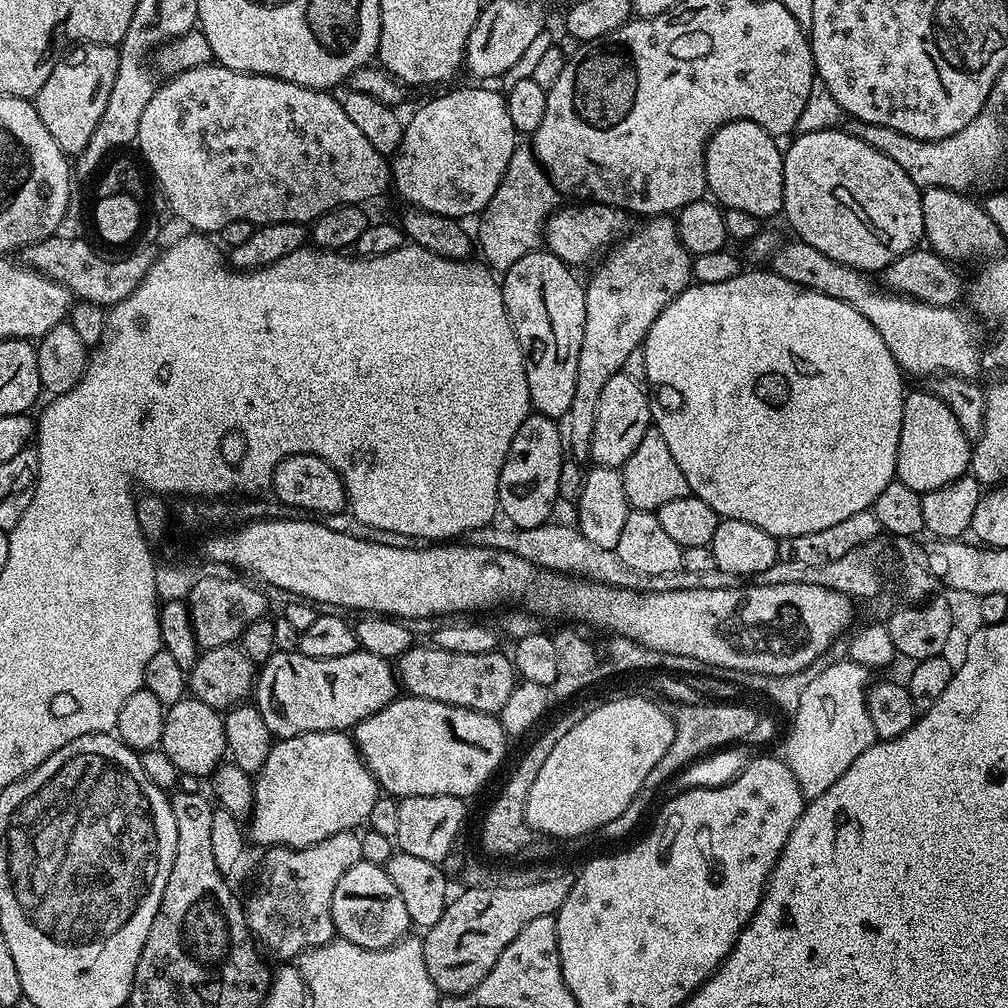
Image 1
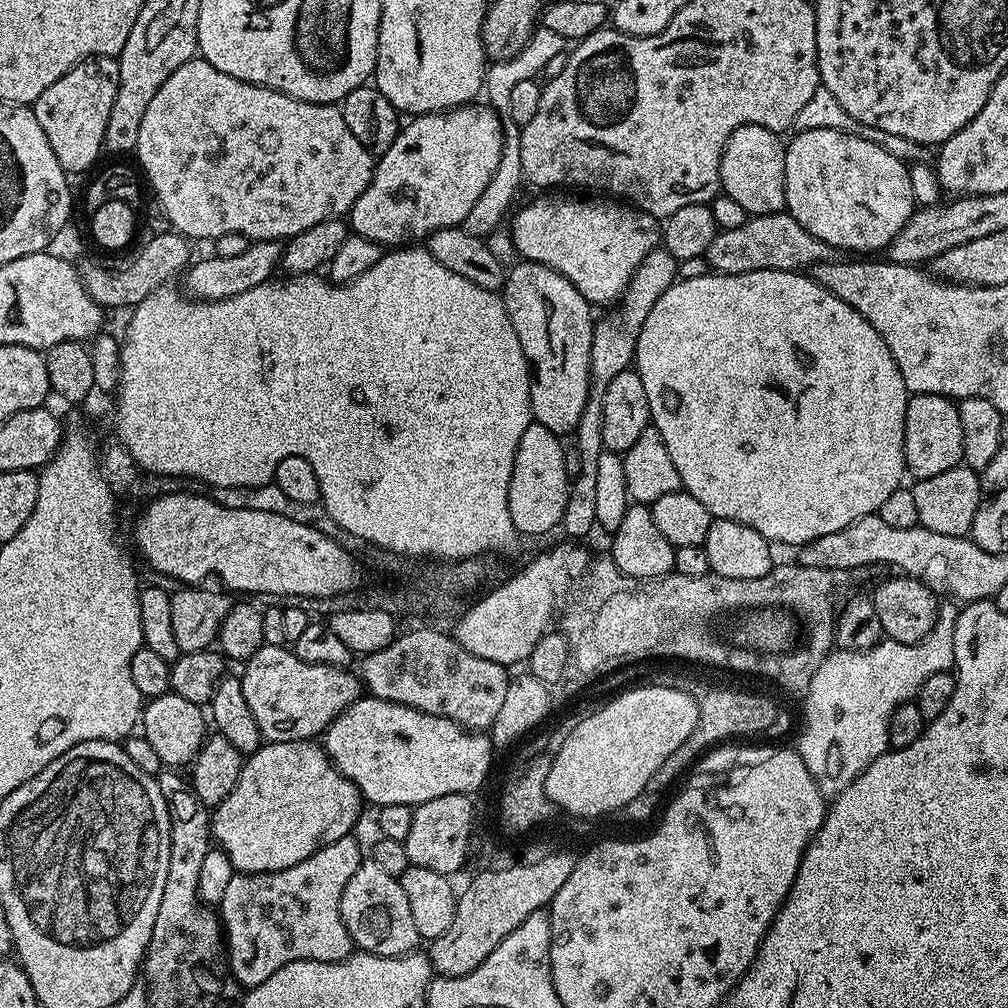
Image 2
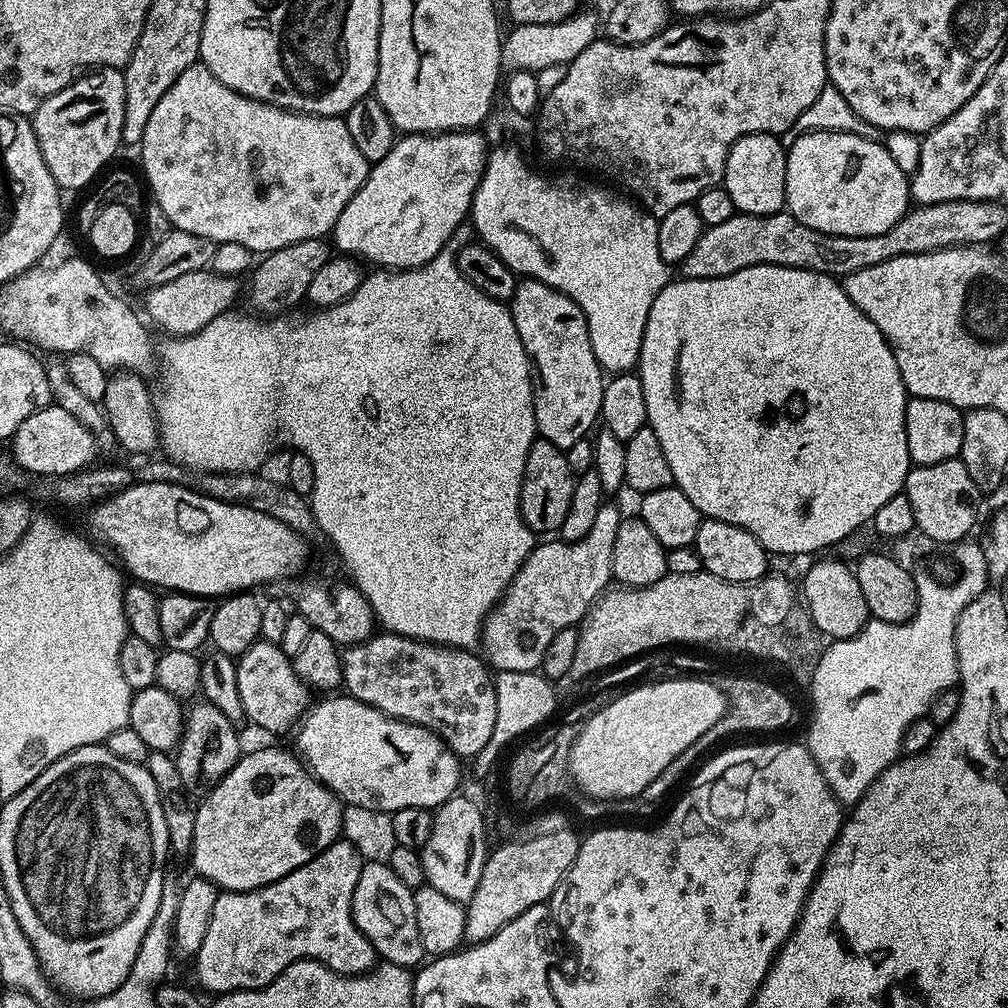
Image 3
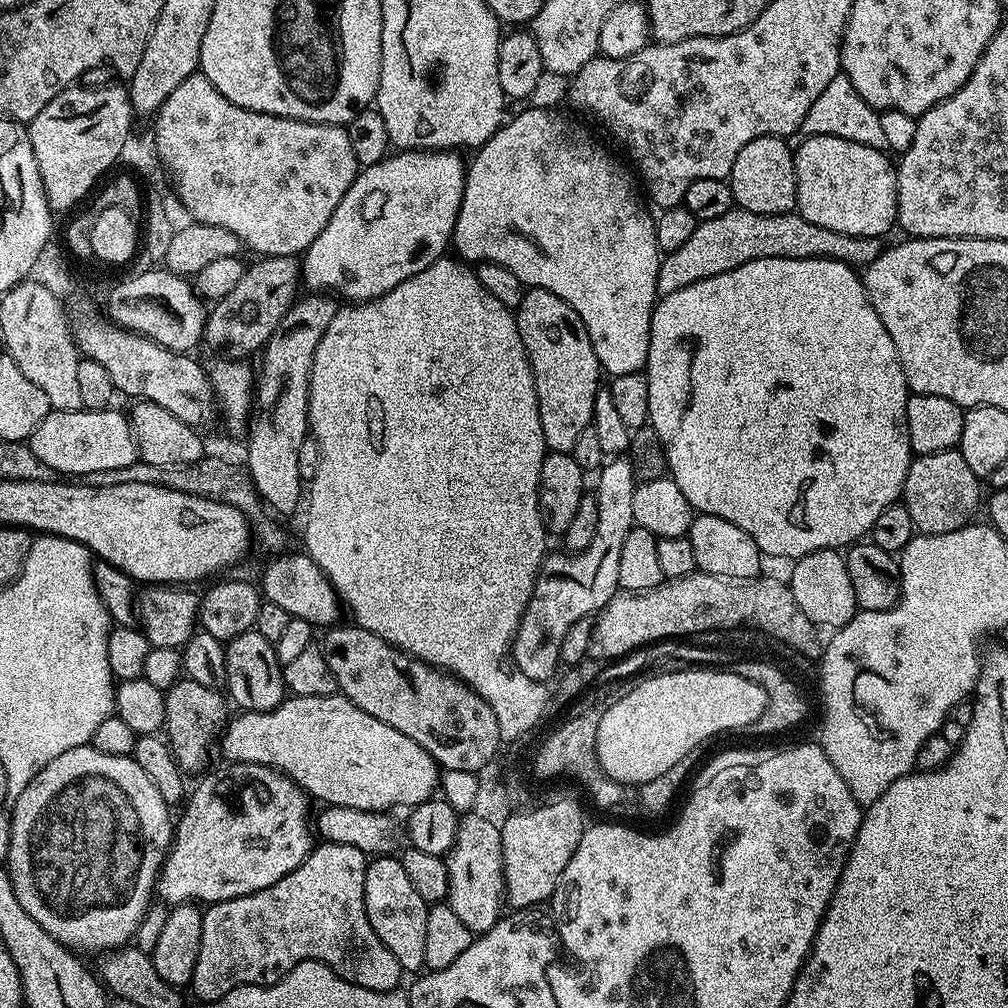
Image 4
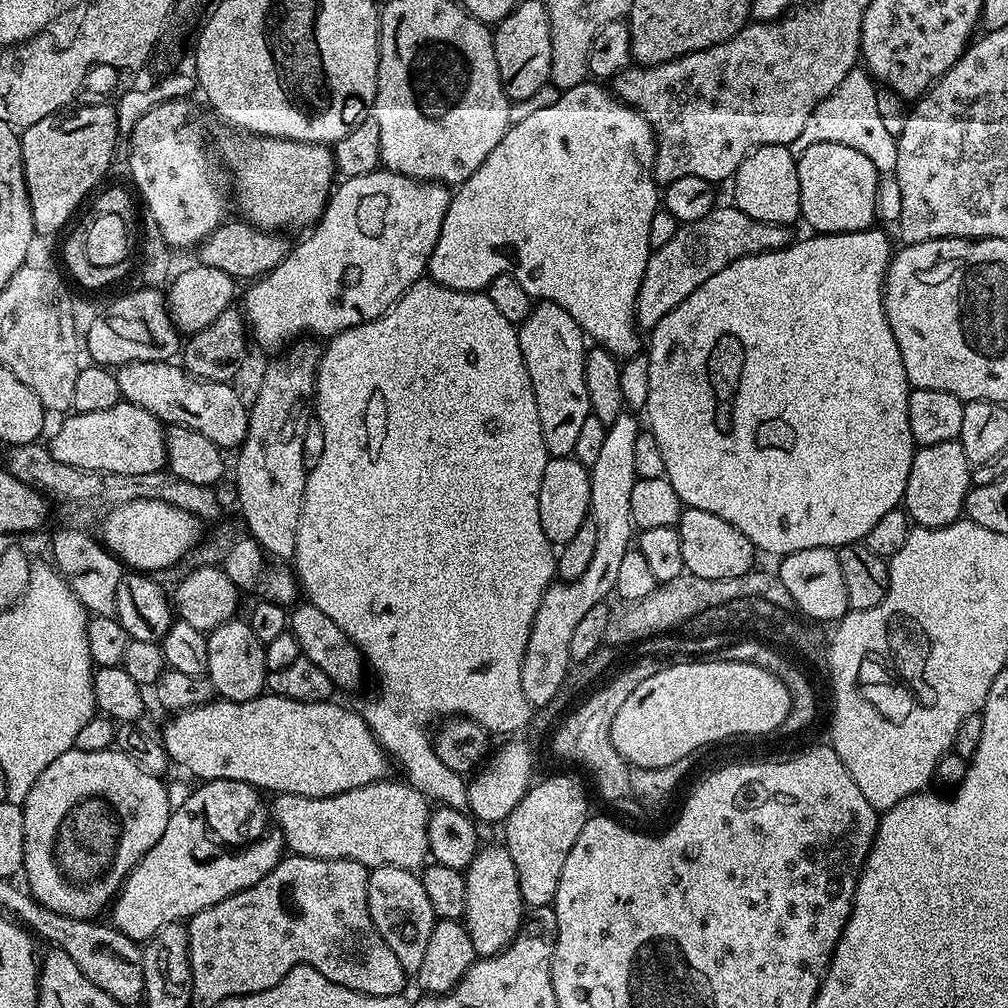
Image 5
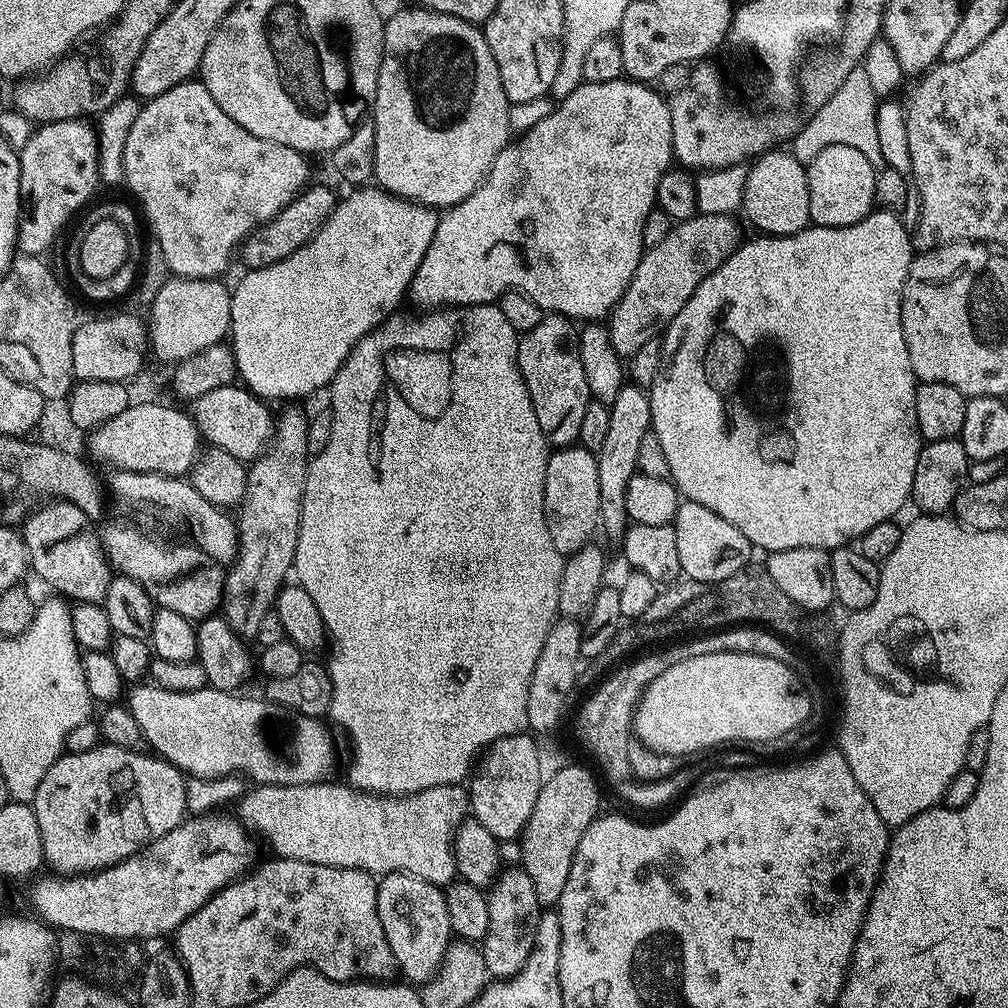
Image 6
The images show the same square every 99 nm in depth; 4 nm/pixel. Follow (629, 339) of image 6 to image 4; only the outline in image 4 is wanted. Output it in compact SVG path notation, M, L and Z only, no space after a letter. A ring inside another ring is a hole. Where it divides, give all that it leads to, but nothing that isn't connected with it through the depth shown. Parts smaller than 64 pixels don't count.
M733 206L719 218L699 221L694 234L690 234L682 246L661 259L656 291L660 296L669 296L674 294L674 290L682 290L682 286L702 282L702 278L726 274L758 258L830 258L863 270L880 256L880 243L874 236L838 234L834 230L826 230L826 226L814 226L814 222L806 222L806 218L795 211L771 216Z

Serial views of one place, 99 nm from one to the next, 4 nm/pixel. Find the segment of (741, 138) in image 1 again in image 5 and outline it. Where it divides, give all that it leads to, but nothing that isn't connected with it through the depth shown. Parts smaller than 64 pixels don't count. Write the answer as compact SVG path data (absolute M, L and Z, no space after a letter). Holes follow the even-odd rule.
M771 144L755 148L740 163L734 177L736 183L736 200L734 206L742 214L750 214L758 222L767 224L795 225L800 215L800 187L798 186L797 157L787 144Z

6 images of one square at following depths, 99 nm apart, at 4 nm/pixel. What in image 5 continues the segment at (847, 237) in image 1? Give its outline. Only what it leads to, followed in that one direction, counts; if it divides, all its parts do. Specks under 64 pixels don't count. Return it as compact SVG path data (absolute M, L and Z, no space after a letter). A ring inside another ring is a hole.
M818 142L814 146L810 146L804 153L798 157L796 162L798 170L798 186L800 187L800 215L803 223L808 223L809 229L815 230L817 233L826 232L857 232L858 230L866 230L873 227L877 223L876 220L876 191L880 188L881 173L876 171L874 162L870 162L870 158L866 158L866 154L861 154L859 150L850 150L850 146L838 146L838 142Z

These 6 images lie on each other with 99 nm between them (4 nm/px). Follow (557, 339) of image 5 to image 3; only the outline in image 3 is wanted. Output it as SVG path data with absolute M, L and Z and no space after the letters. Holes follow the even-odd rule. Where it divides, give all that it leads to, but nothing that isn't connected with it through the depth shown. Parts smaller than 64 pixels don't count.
M527 278L517 283L510 311L532 366L532 401L539 439L567 450L585 439L601 419L606 373L594 358L586 318L569 296Z

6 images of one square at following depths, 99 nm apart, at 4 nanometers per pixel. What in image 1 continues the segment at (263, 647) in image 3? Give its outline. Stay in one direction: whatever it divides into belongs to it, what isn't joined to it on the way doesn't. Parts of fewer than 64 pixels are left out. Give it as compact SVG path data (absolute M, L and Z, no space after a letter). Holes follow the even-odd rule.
M357 650L350 654L342 654L342 658L310 658L295 652L272 653L269 660L259 665L254 685L254 703L256 709L266 721L266 730L276 740L285 740L301 736L304 732L342 732L355 729L370 714L376 714L390 702L398 698L398 677L393 665L387 660L378 658L378 654L370 654Z

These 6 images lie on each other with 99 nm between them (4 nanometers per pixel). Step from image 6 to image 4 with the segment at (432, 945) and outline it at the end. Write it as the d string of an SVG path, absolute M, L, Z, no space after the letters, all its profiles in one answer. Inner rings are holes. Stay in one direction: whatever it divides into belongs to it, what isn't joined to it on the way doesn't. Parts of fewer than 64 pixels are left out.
M380 854L369 863L364 901L366 918L370 918L370 926L374 926L374 934L382 938L386 950L398 958L405 973L419 973L424 968L426 958L426 914L429 905L418 895L418 890L414 890L406 870L402 870L402 862L395 855Z

